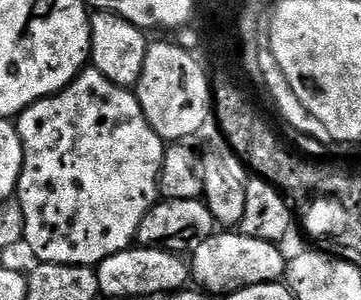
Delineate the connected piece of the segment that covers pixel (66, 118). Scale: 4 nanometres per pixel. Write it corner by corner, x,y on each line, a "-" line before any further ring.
88,65
68,87
26,107
17,117
17,126
23,146
23,168
19,178
17,197
21,201
21,210
25,212
23,243
36,255
34,258
41,263
97,268
99,263
105,261
107,257
112,257
113,254
130,248
136,242
141,229
141,221
145,221
145,213
149,213
149,209
153,209
153,205
158,203
161,198
159,174
165,150
164,139
155,132
153,125
149,125
149,121
145,121
145,113
141,109
139,98
135,96
134,90
113,85
113,81
109,81
109,77
101,77
98,69

